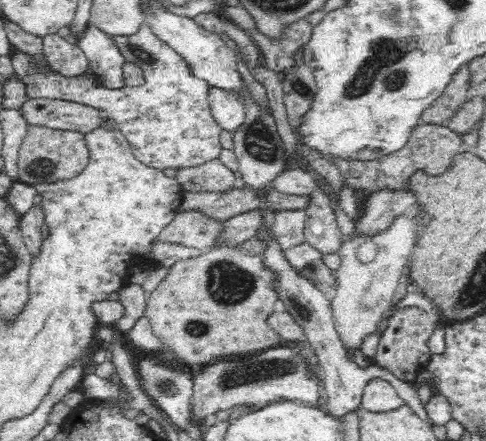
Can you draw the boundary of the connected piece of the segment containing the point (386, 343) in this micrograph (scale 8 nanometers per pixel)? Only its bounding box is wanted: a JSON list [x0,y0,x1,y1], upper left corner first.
[371,307,438,382]

